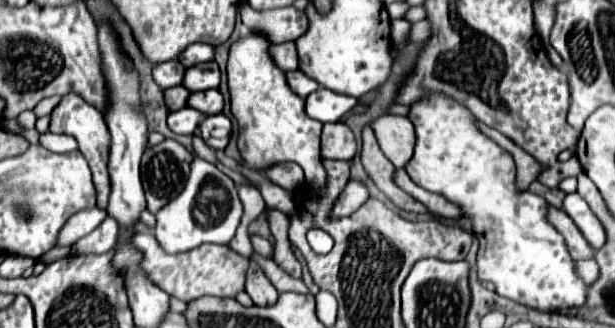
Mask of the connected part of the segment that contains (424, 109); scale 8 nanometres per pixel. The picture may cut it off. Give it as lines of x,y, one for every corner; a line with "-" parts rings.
432,95
430,99
424,99
424,103
414,103
410,113
408,113
408,119
414,123
416,127
416,149
414,149
414,155
410,159
410,163
406,165
406,173
410,175
410,179
420,185
422,189
428,189
432,193
438,193
438,195
444,195
448,201
452,203
458,203
460,207
464,207
464,215
472,219
472,231
476,235
476,239
480,241
480,249
478,249
478,259
476,259
476,267
478,267
478,279
480,281
490,281
494,283
496,287
496,293
500,297
506,297
506,299
512,299
512,301
518,301
518,303
524,303
532,309
538,309
538,311
566,311
566,309
582,309
588,301
588,287
584,285
584,281
580,279
580,275
576,273
576,263
574,259
570,257
568,253
568,247
566,247
566,241
564,237
556,231
556,227
548,221
548,203
546,199
542,199
540,195
534,195
534,193
516,193
514,189
514,173
516,173
516,165
514,165
514,159
510,157
510,153
506,153
500,145
496,145
492,139
488,139
486,135
482,135
476,125
474,125
474,117
470,115
470,111
466,111
466,107
460,107
460,103
452,103
452,99
444,99
444,95

